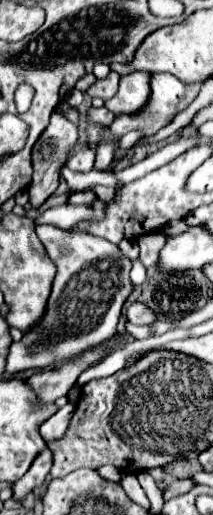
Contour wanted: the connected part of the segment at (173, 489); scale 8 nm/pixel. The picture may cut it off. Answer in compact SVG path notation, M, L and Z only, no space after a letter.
M176 480L170 488L166 488L164 492L164 498L172 498L172 496L180 496L180 494L186 494L188 490L192 490L192 486L196 486L194 480Z

